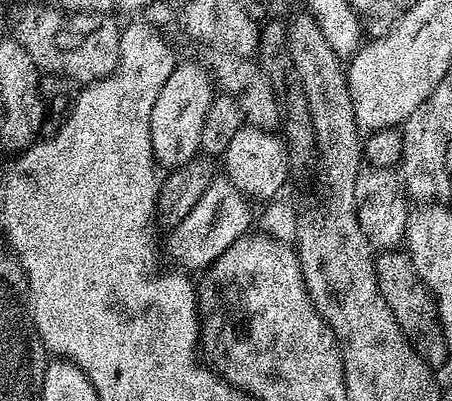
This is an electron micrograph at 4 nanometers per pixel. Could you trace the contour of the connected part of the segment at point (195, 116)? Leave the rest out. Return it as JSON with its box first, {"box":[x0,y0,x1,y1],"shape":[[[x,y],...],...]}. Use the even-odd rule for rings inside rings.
{"box":[151,62,215,168],"shape":[[[178,62],[171,77],[167,77],[167,85],[163,85],[163,89],[159,89],[159,97],[155,97],[155,109],[151,109],[153,158],[162,168],[183,165],[201,151],[203,125],[214,98],[215,80],[212,74],[197,63]]]}

